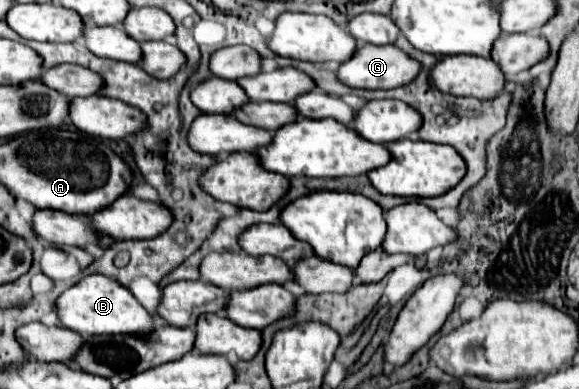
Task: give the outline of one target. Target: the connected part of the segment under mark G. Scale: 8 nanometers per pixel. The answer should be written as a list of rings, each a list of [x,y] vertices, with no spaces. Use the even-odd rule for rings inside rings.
[[[362,44],[356,48],[350,60],[342,62],[340,68],[336,70],[336,76],[342,84],[350,88],[366,88],[366,90],[378,90],[378,88],[396,88],[402,84],[408,84],[420,70],[420,64],[406,56],[400,48],[396,46],[372,46],[372,44]]]

